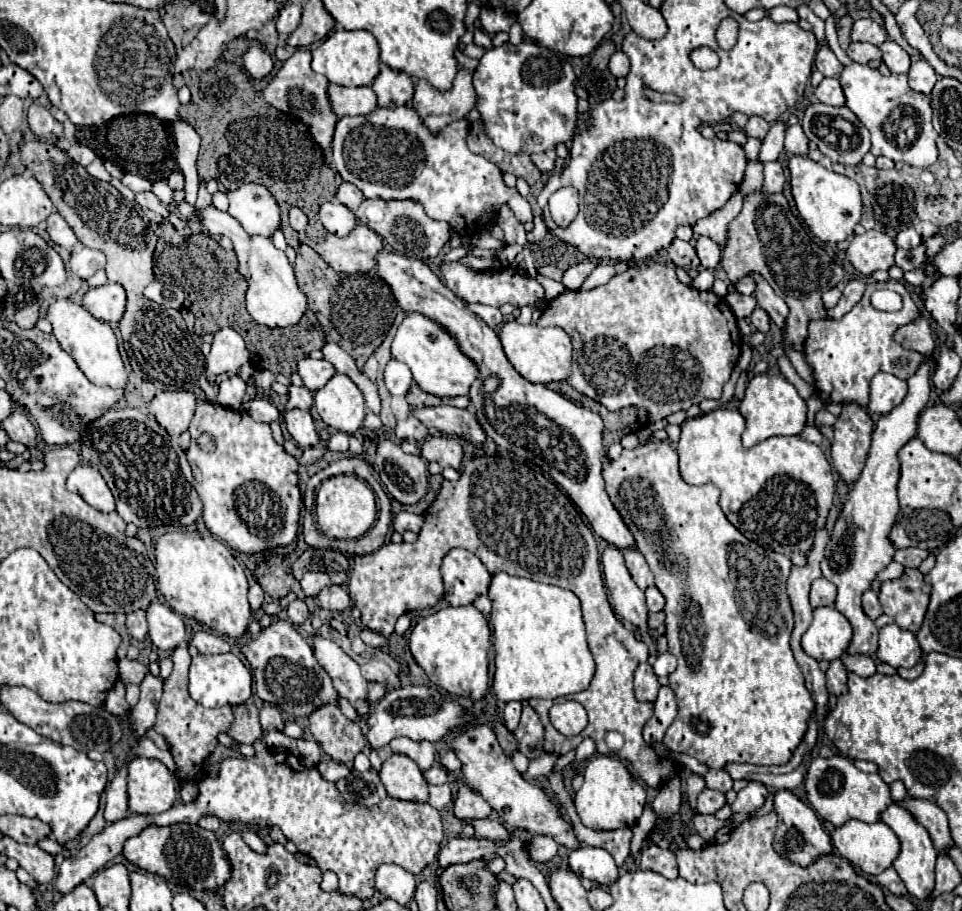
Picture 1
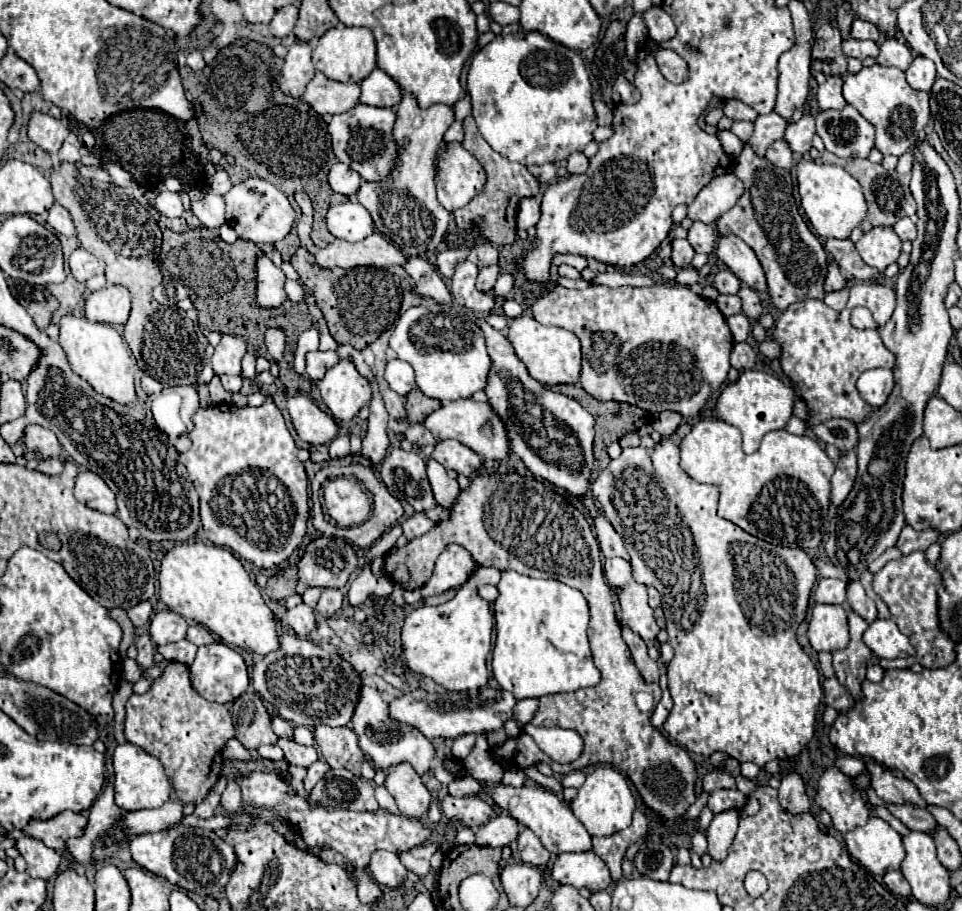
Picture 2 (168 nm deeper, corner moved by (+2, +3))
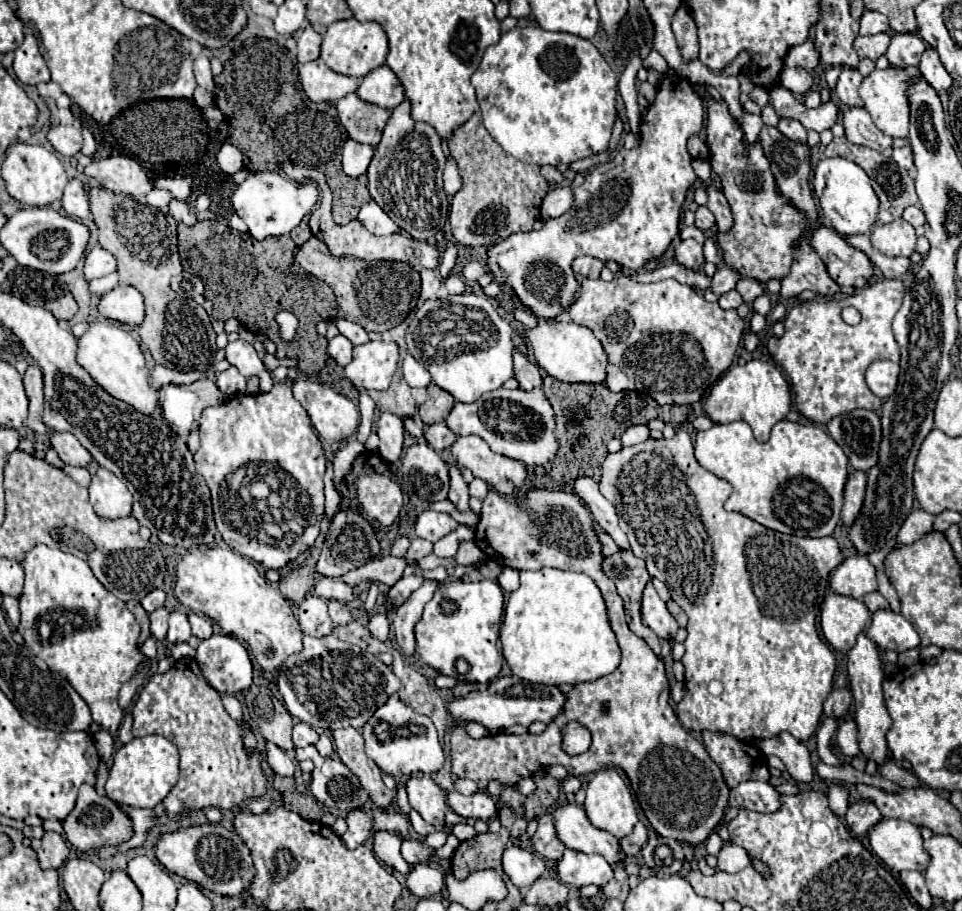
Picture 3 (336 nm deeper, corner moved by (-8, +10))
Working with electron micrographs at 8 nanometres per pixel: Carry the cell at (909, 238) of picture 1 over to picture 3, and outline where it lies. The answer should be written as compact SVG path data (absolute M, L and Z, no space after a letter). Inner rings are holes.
M907 207L905 211L903 211L903 219L907 221L907 223L911 223L913 227L919 227L919 225L923 225L925 223L925 215L923 215L923 211L919 209L919 207Z

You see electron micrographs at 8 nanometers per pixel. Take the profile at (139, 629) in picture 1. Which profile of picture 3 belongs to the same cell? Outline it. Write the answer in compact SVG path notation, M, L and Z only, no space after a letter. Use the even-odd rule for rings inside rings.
M163 589L151 591L151 593L141 601L141 605L143 605L143 609L145 609L147 613L153 613L155 609L163 607L163 603L165 603L165 591L163 591Z

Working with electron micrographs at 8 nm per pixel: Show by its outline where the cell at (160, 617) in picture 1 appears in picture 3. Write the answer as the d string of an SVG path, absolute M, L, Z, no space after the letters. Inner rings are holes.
M173 611L169 617L169 631L167 631L167 641L169 643L183 643L189 641L191 637L191 625L189 619L183 611Z

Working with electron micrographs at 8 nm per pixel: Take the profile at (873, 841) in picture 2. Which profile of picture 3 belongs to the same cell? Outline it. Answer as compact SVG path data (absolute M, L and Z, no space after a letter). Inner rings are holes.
M881 819L869 831L869 843L873 853L893 871L915 869L925 873L931 863L923 847L921 829L903 819Z

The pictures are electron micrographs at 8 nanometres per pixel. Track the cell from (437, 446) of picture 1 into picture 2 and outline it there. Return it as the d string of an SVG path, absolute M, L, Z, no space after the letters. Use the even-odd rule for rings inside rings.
M439 440L435 444L435 450L431 454L433 460L437 460L443 468L455 470L459 474L471 476L481 466L481 458L467 446L463 446L457 440Z

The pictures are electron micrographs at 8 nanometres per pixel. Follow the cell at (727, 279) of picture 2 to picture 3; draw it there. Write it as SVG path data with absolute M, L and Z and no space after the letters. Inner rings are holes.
M729 267L717 269L717 273L711 277L711 287L709 287L709 289L711 289L715 295L723 295L723 293L735 289L737 279L739 279L739 275L737 275L733 269L729 269Z

